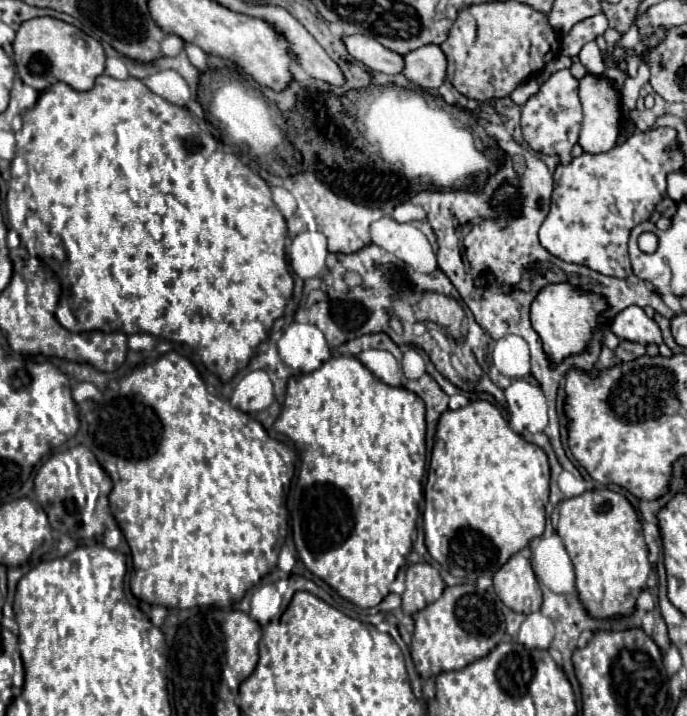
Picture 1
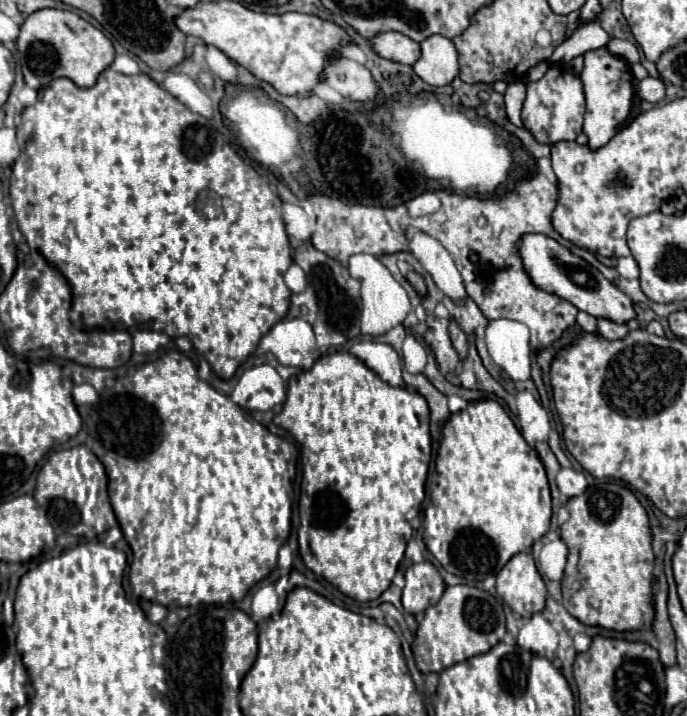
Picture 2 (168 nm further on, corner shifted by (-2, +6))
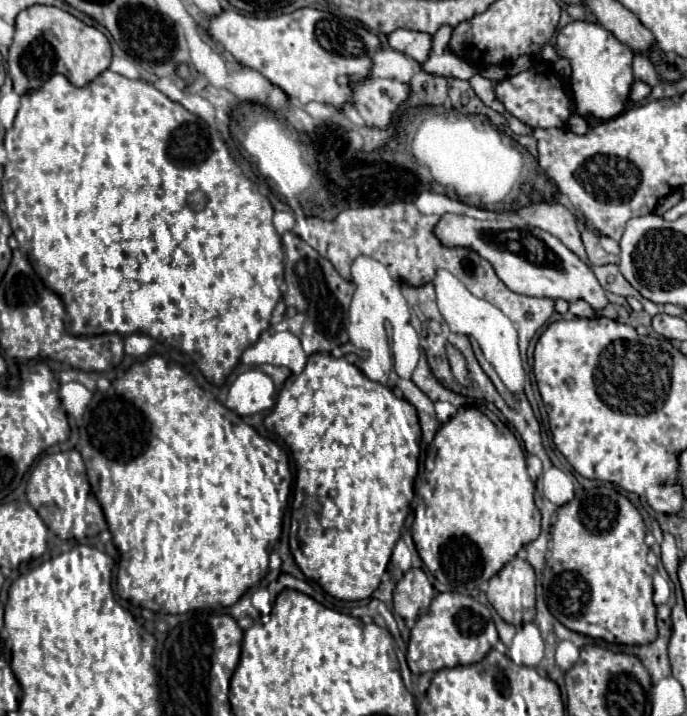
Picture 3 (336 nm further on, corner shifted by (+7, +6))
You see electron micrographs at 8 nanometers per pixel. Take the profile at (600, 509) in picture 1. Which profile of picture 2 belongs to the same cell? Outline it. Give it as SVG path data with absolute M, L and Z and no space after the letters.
M600 483L588 487L582 495L568 499L568 521L560 527L562 541L568 545L568 565L562 579L564 607L584 625L598 625L614 631L634 631L648 627L654 619L652 607L652 531L648 515L634 493L618 483Z

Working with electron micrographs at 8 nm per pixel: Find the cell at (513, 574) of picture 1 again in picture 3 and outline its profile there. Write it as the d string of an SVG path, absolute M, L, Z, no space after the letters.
M515 557L491 581L487 601L495 607L499 617L515 627L535 619L535 571Z

